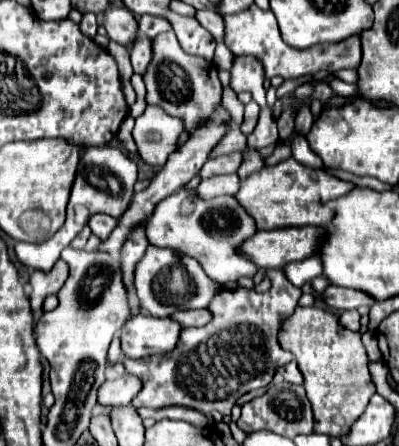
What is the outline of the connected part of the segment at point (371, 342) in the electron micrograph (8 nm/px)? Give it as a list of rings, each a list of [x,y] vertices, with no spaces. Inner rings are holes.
[[[365,332],[365,334],[361,336],[361,340],[363,340],[363,346],[365,346],[369,358],[371,358],[371,360],[381,360],[381,354],[379,354],[379,348],[377,348],[377,338],[375,338],[375,334]]]

